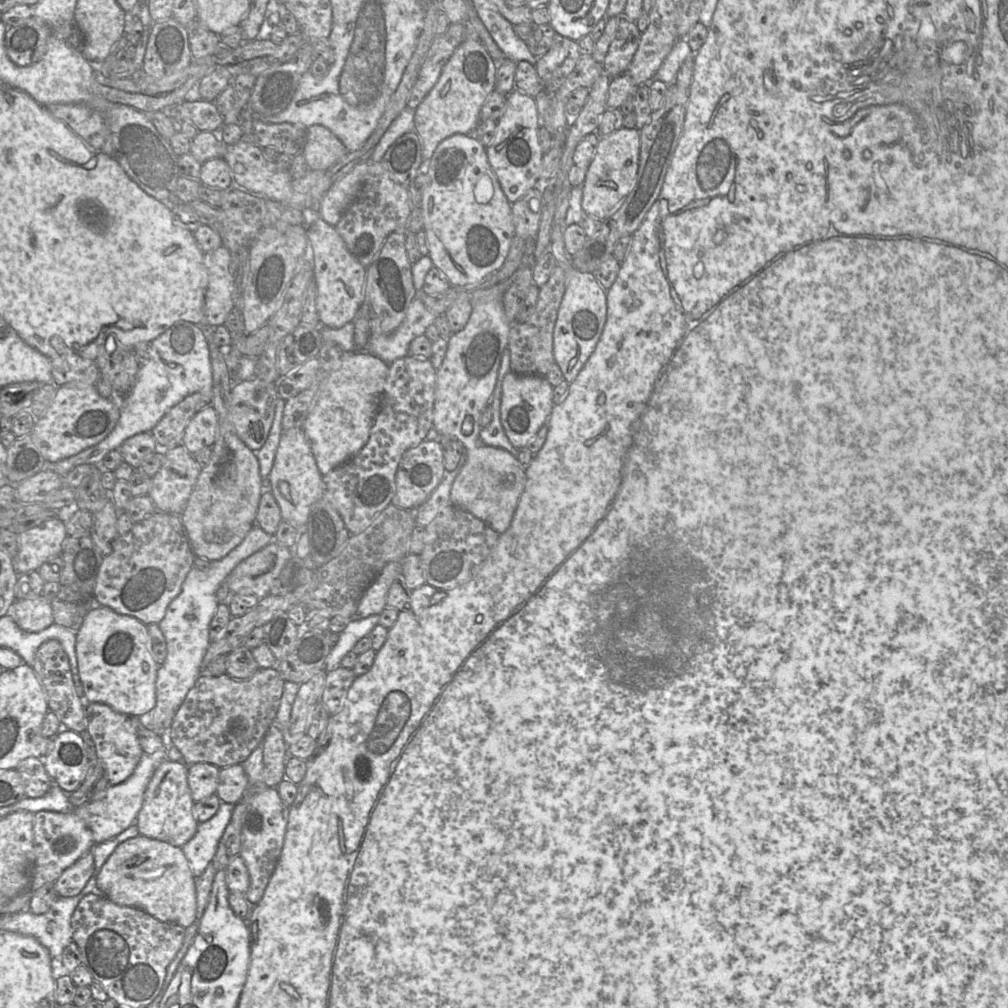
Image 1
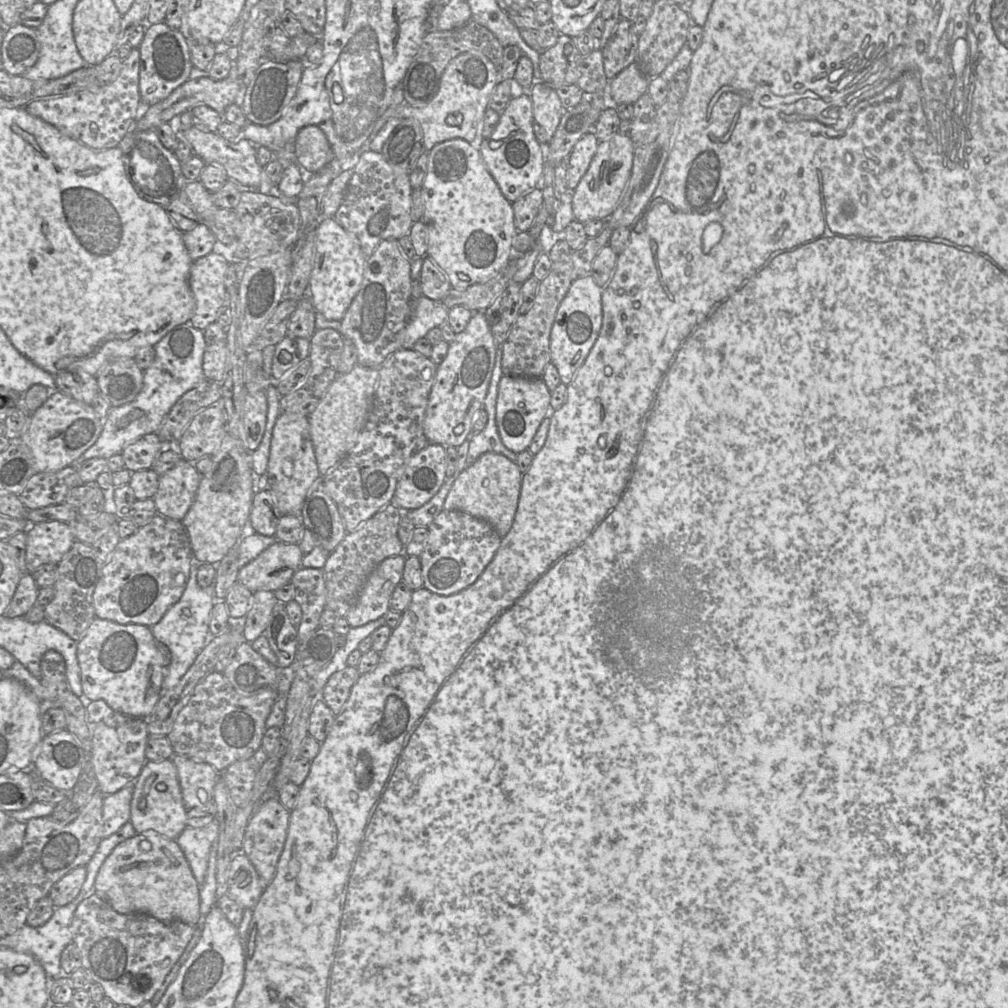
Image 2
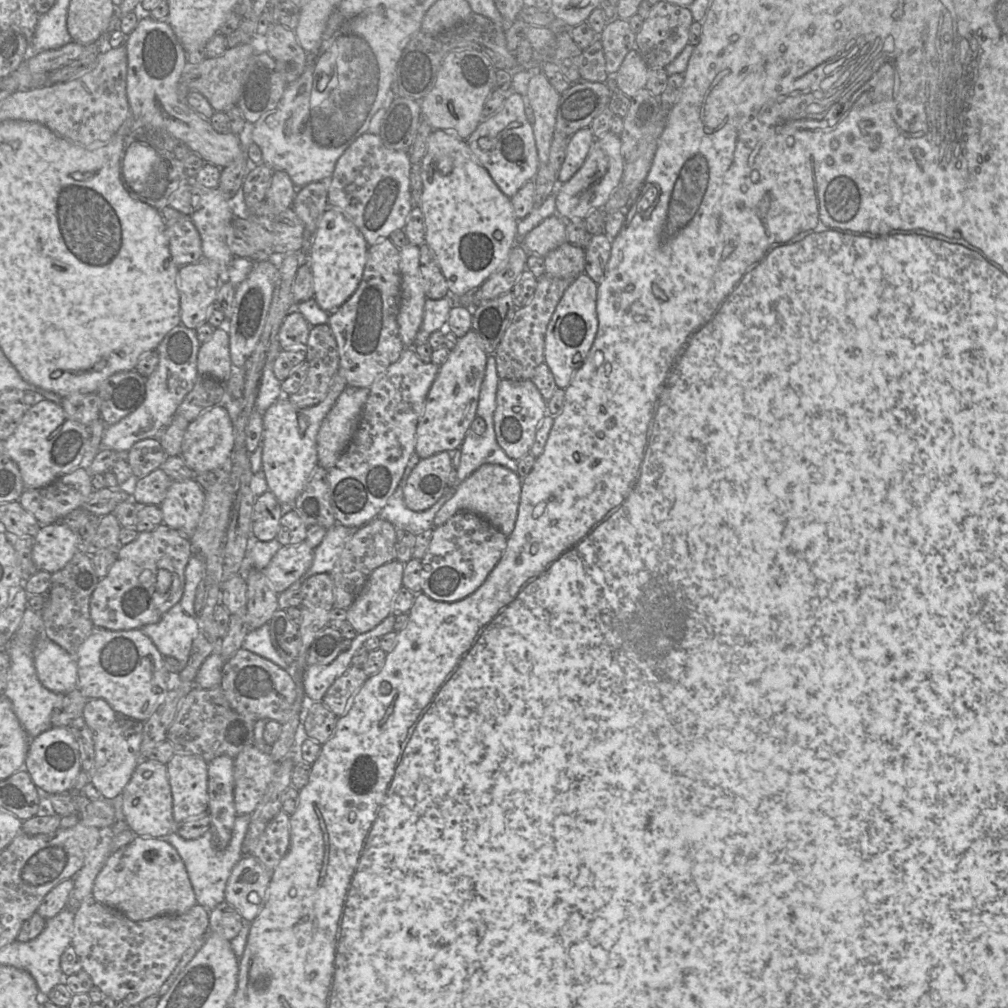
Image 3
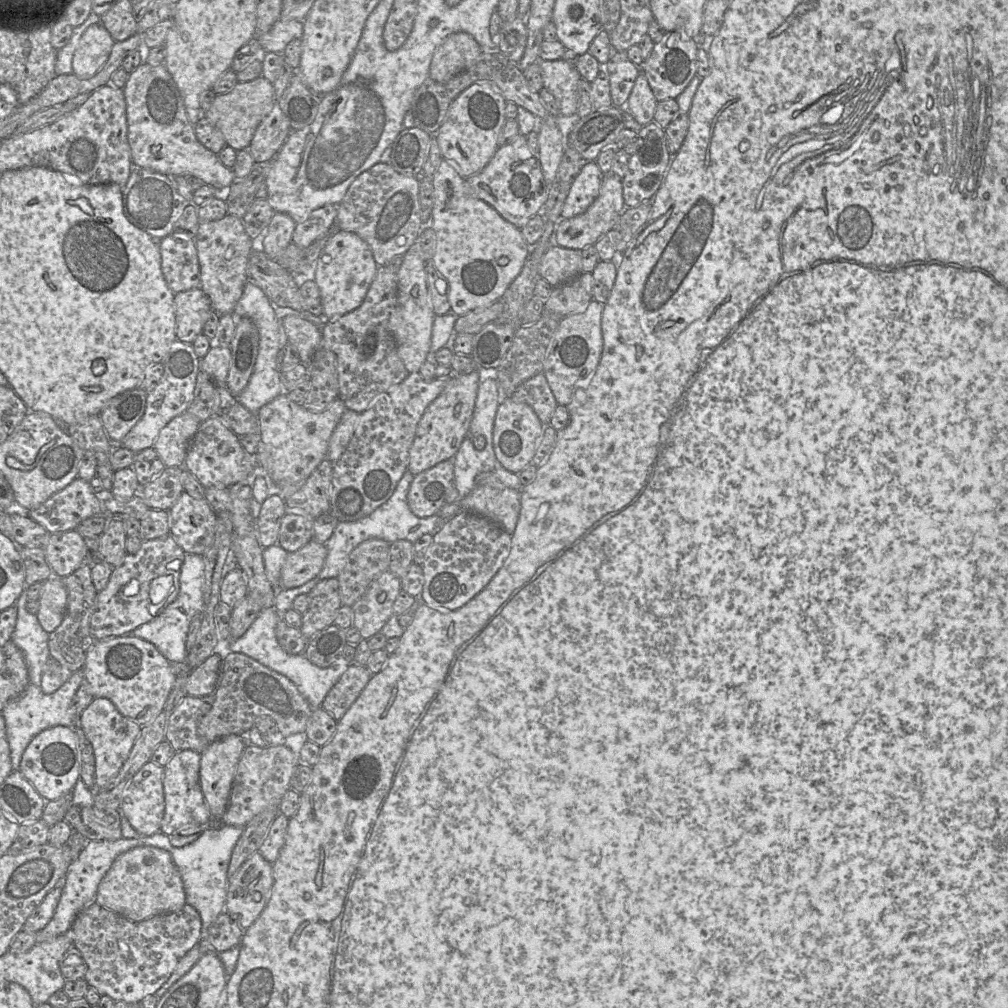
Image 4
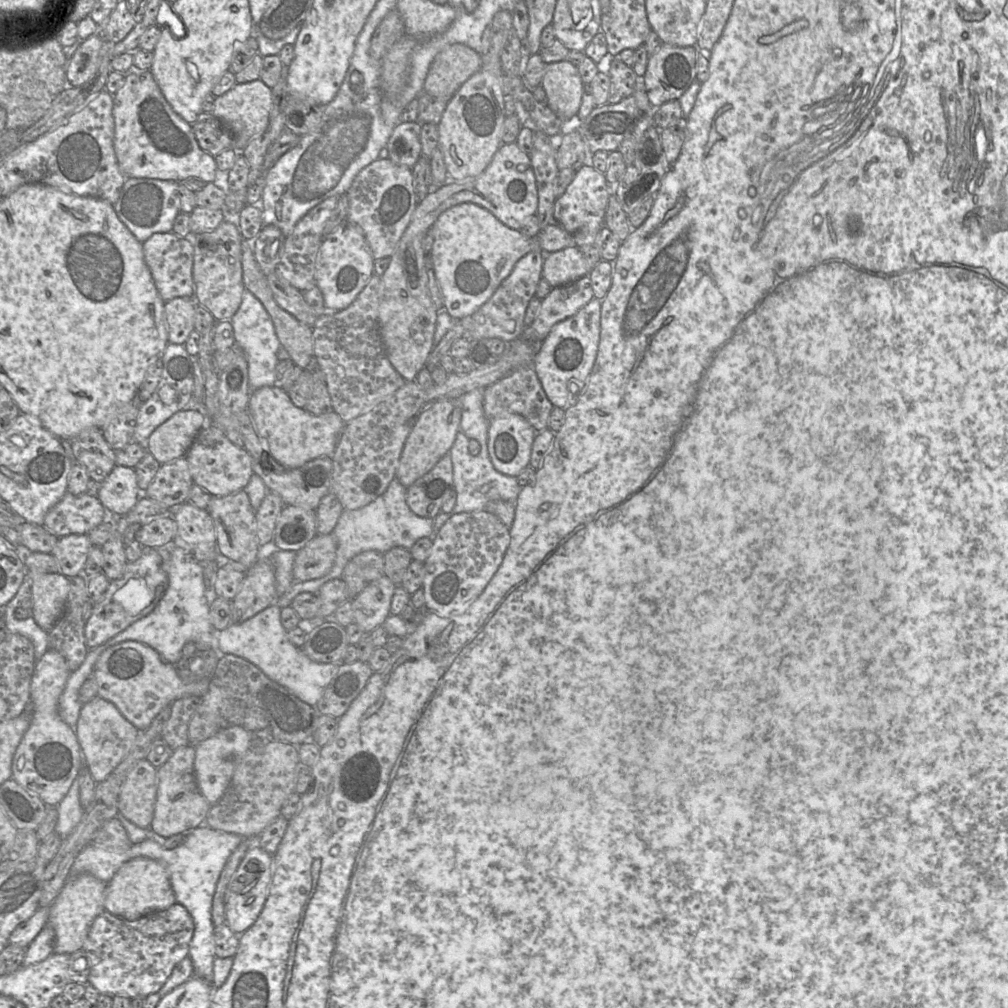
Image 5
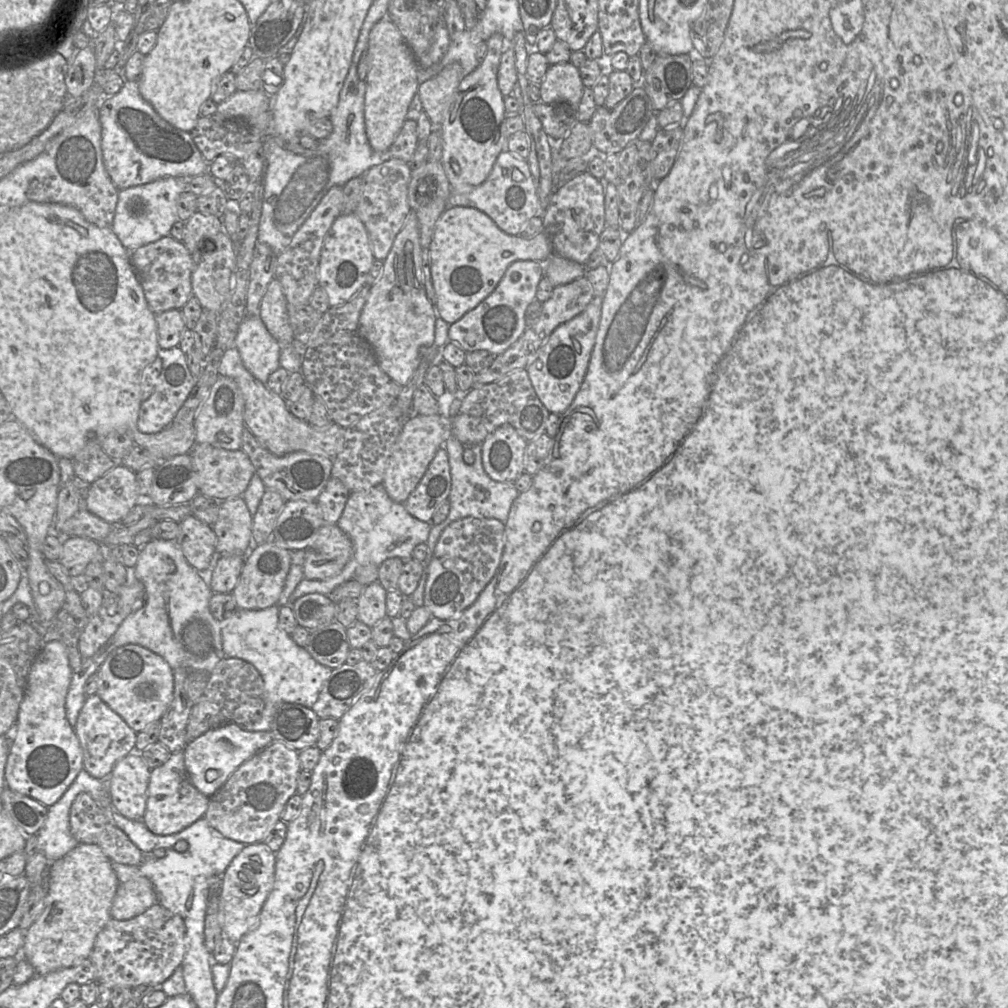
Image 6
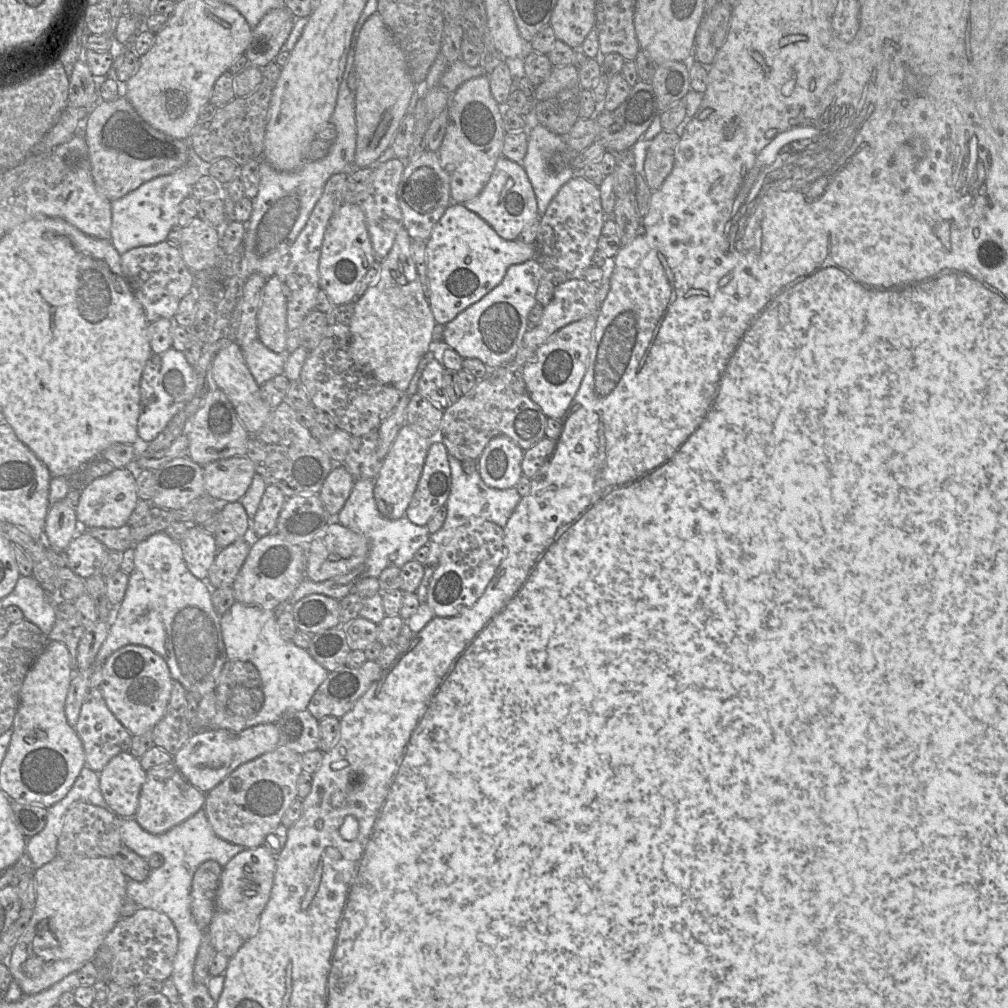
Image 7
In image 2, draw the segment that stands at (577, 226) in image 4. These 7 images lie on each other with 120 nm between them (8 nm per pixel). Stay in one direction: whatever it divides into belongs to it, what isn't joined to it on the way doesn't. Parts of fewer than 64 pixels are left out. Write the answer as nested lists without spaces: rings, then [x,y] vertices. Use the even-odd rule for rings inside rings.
[[[619,132],[601,140],[586,174],[573,191],[574,220],[584,224],[592,219],[608,219],[614,212],[628,184],[634,158],[634,143],[629,135]]]

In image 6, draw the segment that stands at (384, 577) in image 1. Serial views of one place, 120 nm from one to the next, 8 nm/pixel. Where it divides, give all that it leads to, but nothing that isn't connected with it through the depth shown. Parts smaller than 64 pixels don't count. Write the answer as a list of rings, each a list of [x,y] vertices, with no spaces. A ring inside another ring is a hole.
[[[379,582],[372,583],[364,588],[357,599],[358,620],[373,628],[386,615],[387,591]]]

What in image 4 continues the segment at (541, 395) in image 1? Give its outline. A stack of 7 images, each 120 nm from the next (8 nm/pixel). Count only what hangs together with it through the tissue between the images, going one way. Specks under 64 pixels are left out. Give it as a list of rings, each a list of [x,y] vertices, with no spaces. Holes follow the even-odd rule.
[[[503,397],[495,417],[493,447],[496,458],[506,470],[518,474],[532,463],[544,426],[528,404]]]

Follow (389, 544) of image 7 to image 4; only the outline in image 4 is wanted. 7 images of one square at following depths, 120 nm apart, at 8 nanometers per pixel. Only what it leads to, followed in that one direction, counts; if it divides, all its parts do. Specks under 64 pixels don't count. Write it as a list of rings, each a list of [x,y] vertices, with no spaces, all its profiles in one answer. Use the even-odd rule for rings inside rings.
[[[407,470],[400,479],[389,500],[379,506],[370,515],[357,521],[339,521],[334,533],[326,543],[327,557],[320,573],[300,587],[278,590],[274,599],[274,608],[276,611],[280,614],[285,613],[287,610],[292,609],[293,601],[298,595],[308,594],[316,584],[324,579],[337,578],[350,553],[360,543],[368,539],[377,538],[385,540],[388,543],[393,543],[397,540],[407,540],[414,543],[425,534],[434,534],[438,525],[443,523],[440,516],[435,514],[427,518],[417,517],[412,513],[408,505],[408,492],[414,477],[415,476]]]

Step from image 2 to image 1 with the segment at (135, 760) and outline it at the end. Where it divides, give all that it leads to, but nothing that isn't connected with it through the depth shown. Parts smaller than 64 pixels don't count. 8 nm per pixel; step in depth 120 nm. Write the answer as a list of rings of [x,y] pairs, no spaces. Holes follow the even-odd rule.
[[[90,703],[85,712],[86,732],[95,744],[103,775],[112,786],[126,781],[133,774],[143,754],[138,740],[139,719],[117,713],[102,703]]]

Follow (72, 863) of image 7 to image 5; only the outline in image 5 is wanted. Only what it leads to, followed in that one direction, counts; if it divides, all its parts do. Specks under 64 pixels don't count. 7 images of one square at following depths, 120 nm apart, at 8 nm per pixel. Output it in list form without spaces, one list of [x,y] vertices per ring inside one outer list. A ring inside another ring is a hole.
[[[91,874],[71,875],[62,890],[49,906],[48,924],[55,931],[54,953],[71,954],[83,948],[94,919],[104,908],[107,883]]]

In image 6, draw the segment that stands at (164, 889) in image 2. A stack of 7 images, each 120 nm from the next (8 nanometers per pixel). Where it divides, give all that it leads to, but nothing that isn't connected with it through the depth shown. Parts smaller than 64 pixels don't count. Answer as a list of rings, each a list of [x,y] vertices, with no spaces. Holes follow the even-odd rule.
[[[137,877],[120,883],[111,906],[111,917],[115,920],[128,920],[145,912],[158,903],[158,896],[146,877]]]

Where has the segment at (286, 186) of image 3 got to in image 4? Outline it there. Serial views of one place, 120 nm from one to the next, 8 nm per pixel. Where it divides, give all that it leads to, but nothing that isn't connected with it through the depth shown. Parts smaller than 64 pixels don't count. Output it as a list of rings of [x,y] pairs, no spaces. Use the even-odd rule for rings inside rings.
[[[274,213],[262,236],[263,252],[270,259],[276,259],[292,242],[296,225],[295,221],[287,213]]]

